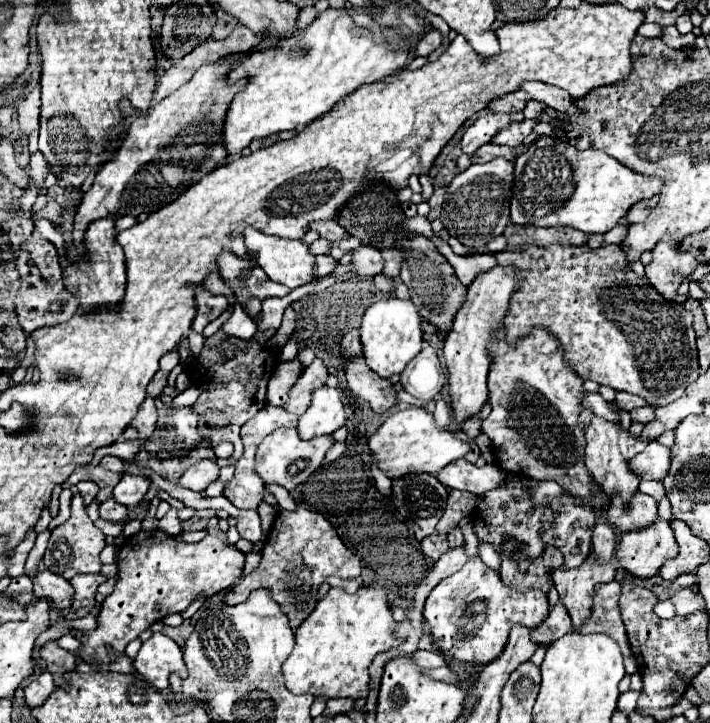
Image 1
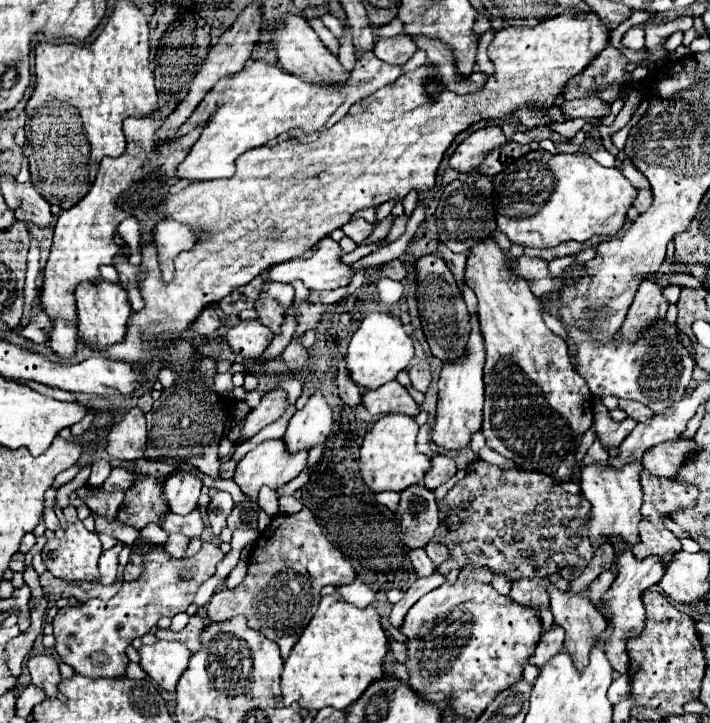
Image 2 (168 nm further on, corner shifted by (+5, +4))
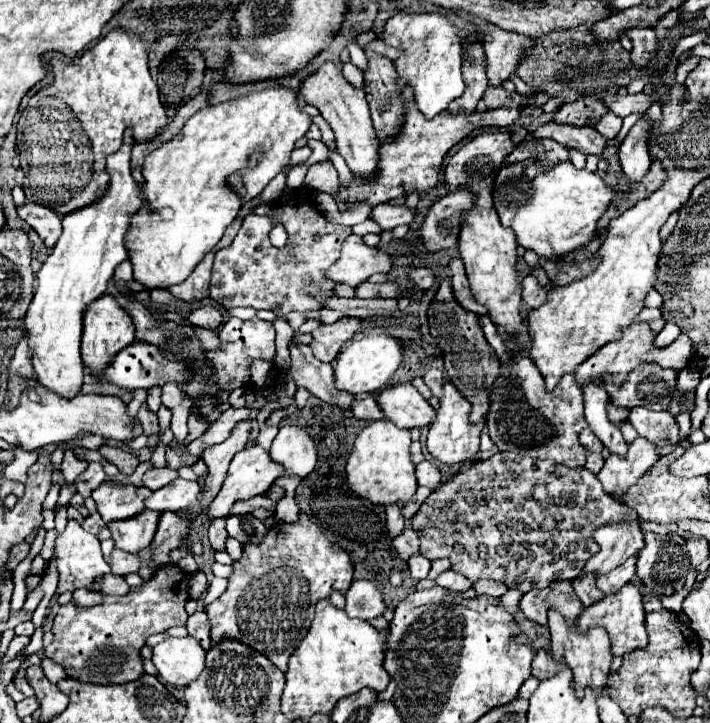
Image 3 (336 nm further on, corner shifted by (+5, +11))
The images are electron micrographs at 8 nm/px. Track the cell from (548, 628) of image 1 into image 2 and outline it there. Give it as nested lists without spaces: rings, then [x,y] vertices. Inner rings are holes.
[[[551,627],[551,631],[541,635],[541,639],[537,643],[537,649],[535,649],[535,655],[529,659],[529,663],[541,669],[561,649],[563,649],[563,631],[559,627]]]

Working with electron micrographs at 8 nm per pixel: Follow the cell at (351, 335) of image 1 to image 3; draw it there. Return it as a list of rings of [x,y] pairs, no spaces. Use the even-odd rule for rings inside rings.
[[[355,396],[353,404],[351,404],[351,412],[353,412],[355,418],[365,420],[365,422],[369,422],[369,420],[381,420],[383,418],[383,414],[379,412],[379,406],[377,406],[375,398],[371,398],[371,396]]]

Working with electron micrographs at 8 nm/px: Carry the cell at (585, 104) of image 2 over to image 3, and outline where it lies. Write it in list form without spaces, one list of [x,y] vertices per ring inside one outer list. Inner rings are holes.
[[[609,92],[601,100],[603,100],[603,104],[611,112],[615,112],[621,118],[625,118],[627,114],[633,114],[633,112],[639,112],[639,110],[645,112],[651,106],[651,102],[657,100],[657,98],[653,94],[651,96],[645,96],[643,92],[641,94],[627,94],[627,96],[619,96],[615,92]]]

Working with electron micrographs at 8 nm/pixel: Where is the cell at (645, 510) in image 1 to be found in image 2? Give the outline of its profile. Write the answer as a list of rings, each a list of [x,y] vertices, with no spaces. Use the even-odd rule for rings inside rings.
[[[641,521],[641,543],[637,547],[631,547],[633,555],[637,559],[645,559],[649,555],[661,557],[663,565],[669,565],[681,551],[681,541],[667,529],[657,529],[649,521]]]

